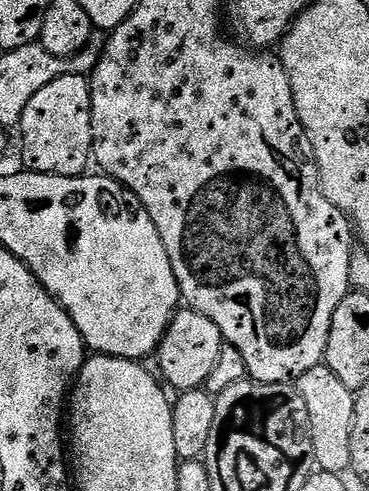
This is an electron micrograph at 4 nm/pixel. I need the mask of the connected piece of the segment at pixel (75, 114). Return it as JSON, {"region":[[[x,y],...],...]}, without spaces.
{"region":[[[68,75],[47,83],[27,103],[19,123],[20,130],[19,157],[28,171],[56,176],[86,175],[90,171],[93,155],[91,90],[88,79],[84,75]]]}

